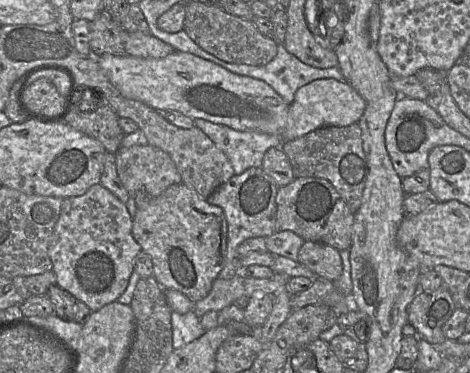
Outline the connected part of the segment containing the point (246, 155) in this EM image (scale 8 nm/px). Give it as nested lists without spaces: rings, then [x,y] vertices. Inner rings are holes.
[[[202,118],[194,119],[194,123],[225,153],[235,174],[251,167],[261,167],[265,152],[282,145],[281,135],[238,131]]]

